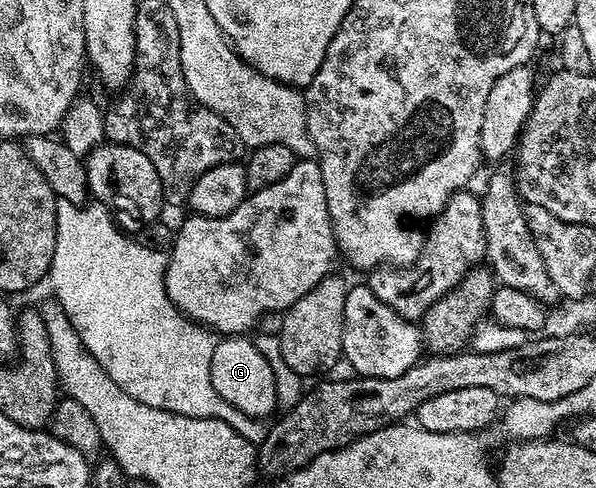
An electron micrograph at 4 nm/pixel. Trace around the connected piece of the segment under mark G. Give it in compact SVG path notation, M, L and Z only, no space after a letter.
M229 336L218 341L211 360L212 386L221 399L245 415L264 419L278 407L277 385L268 358L259 352L253 340L247 339L245 336Z

